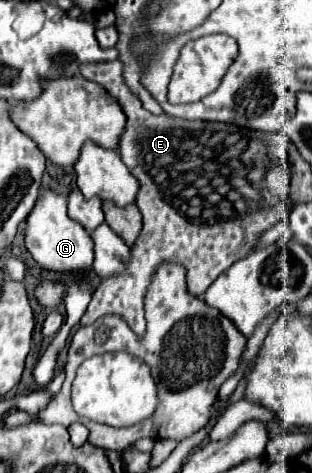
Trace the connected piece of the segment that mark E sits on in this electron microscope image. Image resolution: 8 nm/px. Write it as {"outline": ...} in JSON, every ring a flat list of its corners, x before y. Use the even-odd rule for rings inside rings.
{"outline":[[121,60,83,64,79,72,87,80,101,84,119,100,119,104,123,104,127,126,121,136,123,140,119,142,119,154,141,184,137,206,143,214,143,230,131,248,127,272,111,276,97,286,89,308,81,318,81,326,91,324,105,314,119,314,129,328,141,336,145,332,143,298,151,284,151,276,161,262,181,264,187,272,187,290,193,296,199,296,221,272,249,254,255,248,255,236,271,228,273,220,277,220,275,216,267,218,277,204,265,198,249,198,251,182,247,180,253,166,249,140,251,136,261,140,265,136,235,124,201,120,189,122,171,116,153,116,141,106,141,100,125,84],[231,150,237,152,229,156]]}

